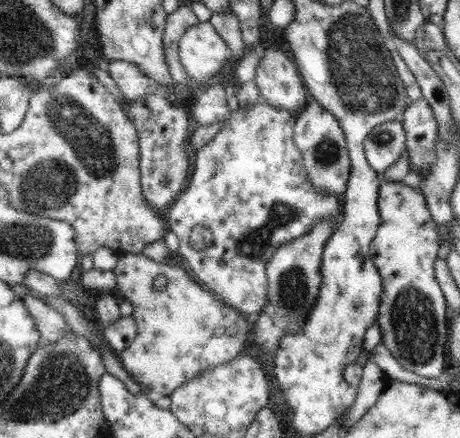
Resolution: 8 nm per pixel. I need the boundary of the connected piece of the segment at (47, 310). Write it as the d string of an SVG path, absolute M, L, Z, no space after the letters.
M26 294L24 303L40 332L40 344L52 344L68 330L69 326L63 315L37 295Z

